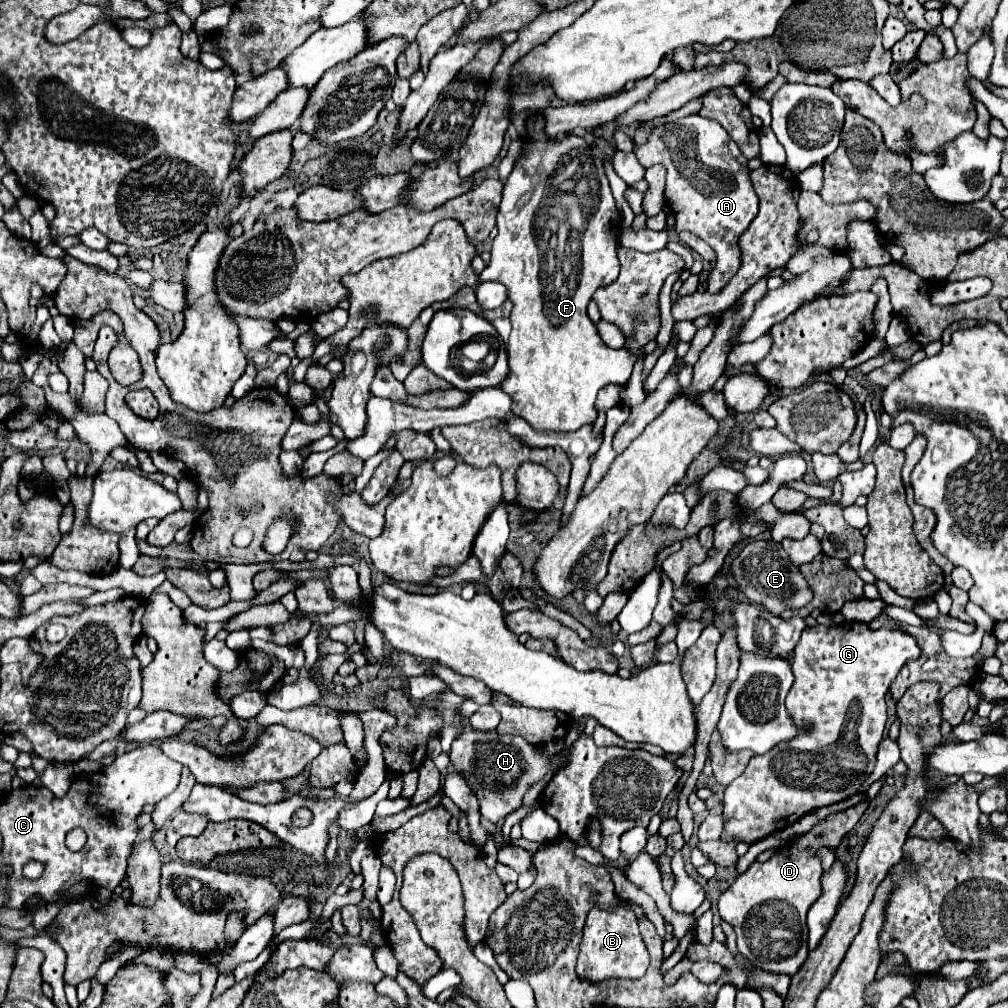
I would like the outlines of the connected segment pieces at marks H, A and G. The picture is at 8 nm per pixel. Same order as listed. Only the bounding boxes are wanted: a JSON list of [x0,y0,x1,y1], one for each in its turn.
[[451,732,563,824],[633,114,757,292],[721,622,921,844]]

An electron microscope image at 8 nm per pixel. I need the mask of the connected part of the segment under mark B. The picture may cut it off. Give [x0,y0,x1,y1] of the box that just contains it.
[577,900,649,982]

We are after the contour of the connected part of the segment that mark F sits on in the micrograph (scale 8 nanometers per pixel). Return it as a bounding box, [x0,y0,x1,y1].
[479,116,635,432]

